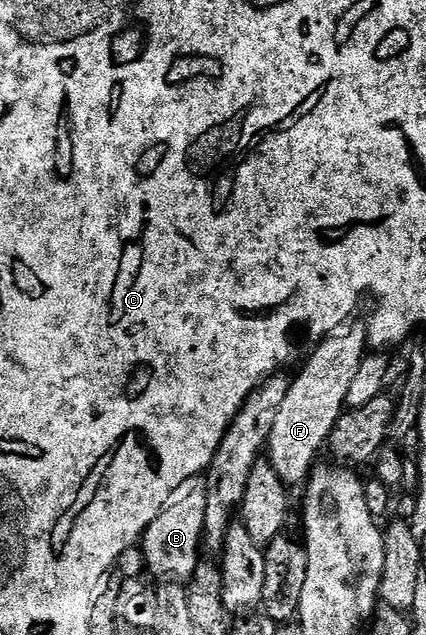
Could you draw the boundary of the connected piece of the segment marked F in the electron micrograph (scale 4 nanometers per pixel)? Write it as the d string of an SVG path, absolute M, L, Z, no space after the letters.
M348 329L330 335L318 344L321 346L310 355L301 374L290 380L286 399L279 407L269 437L267 460L275 467L279 479L283 479L290 487L308 482L309 474L318 464L317 456L321 449L323 453L335 423L346 408L347 390L359 371L361 361L367 356L366 330Z

